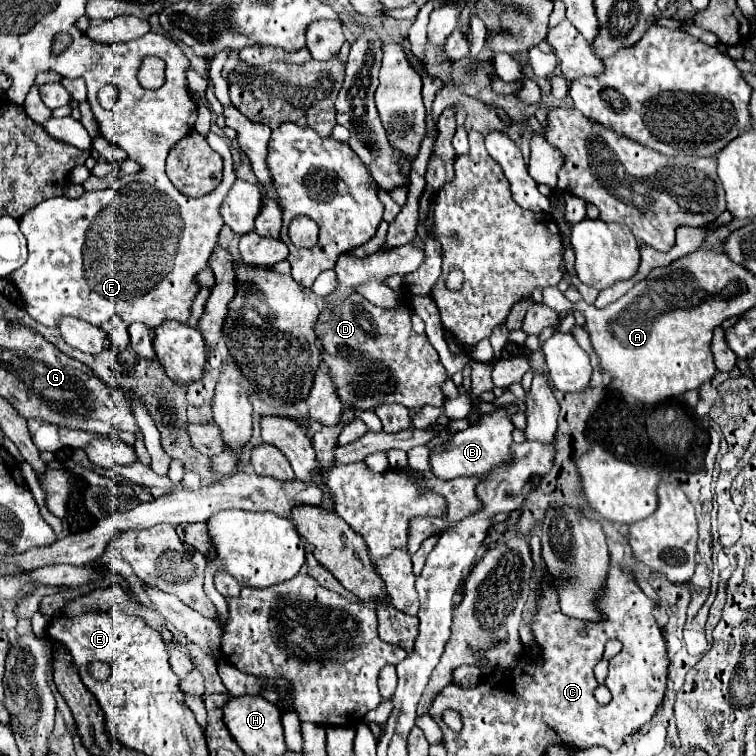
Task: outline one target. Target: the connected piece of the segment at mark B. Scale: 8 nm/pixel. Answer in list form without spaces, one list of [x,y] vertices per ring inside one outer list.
[[[496,407],[492,413],[484,413],[472,423],[468,429],[454,433],[444,447],[436,447],[430,451],[430,469],[440,479],[454,479],[462,475],[484,475],[492,467],[500,465],[502,461],[512,457],[510,443],[512,443],[514,425],[508,417],[506,407]]]

